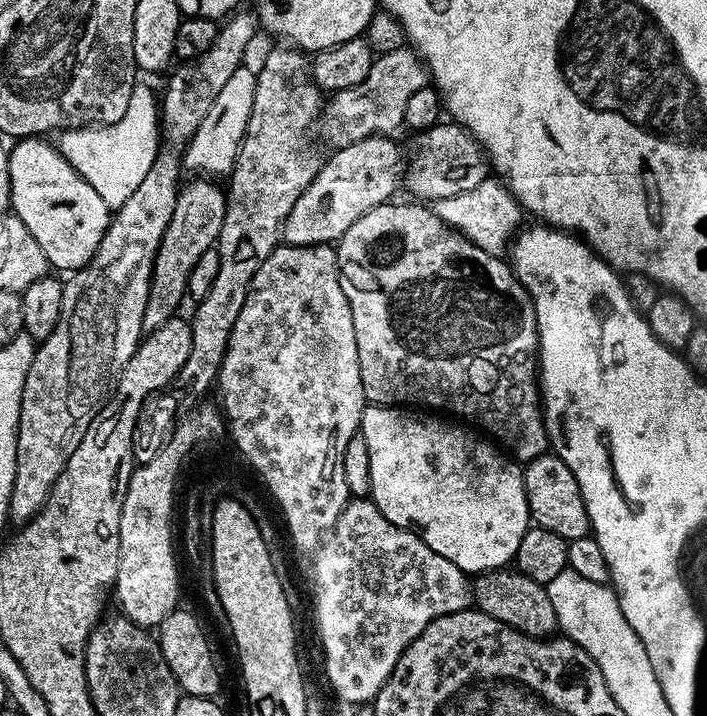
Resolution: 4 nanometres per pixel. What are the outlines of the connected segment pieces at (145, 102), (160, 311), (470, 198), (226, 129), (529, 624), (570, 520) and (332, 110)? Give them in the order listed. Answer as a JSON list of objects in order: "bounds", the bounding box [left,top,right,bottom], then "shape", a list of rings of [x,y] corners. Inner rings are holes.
[{"bounds":[56,83,159,209],"shape":[[[137,83],[130,98],[130,105],[122,118],[112,124],[65,129],[56,140],[62,155],[77,174],[89,182],[109,209],[120,208],[126,198],[130,198],[139,183],[146,178],[147,171],[154,164],[159,152],[159,105],[150,87]]]},{"bounds":[144,178,225,333],"shape":[[[196,178],[193,184],[188,184],[176,193],[174,214],[164,231],[162,242],[156,251],[156,260],[152,263],[152,285],[148,291],[148,301],[144,311],[144,332],[150,333],[162,322],[181,311],[180,303],[186,300],[188,279],[198,266],[198,258],[206,254],[208,248],[213,247],[216,235],[220,232],[224,217],[225,193],[208,178]]]},{"bounds":[434,178,522,257],"shape":[[[496,178],[483,180],[472,190],[435,201],[434,211],[441,221],[455,228],[473,244],[486,250],[491,256],[501,257],[508,242],[508,231],[519,222],[522,209],[510,195],[507,187]]]},{"bounds":[182,66,256,177],"shape":[[[242,66],[234,70],[226,86],[222,86],[218,98],[214,98],[206,118],[202,118],[202,126],[198,126],[192,140],[184,149],[182,164],[185,169],[193,168],[196,174],[211,174],[213,177],[220,176],[223,172],[224,175],[231,173],[232,163],[236,160],[244,137],[246,122],[250,118],[250,110],[254,106],[255,85],[256,73],[251,67],[248,69],[248,66]]]},{"bounds":[470,566,557,638],"shape":[[[508,566],[498,568],[495,572],[481,572],[471,581],[470,587],[475,607],[498,618],[498,622],[537,638],[551,637],[557,631],[554,606],[550,603],[547,587],[534,582],[534,578],[530,578],[525,572]]]},{"bounds":[522,454,590,541],"shape":[[[554,454],[535,456],[522,468],[524,489],[528,499],[528,515],[533,525],[554,530],[562,539],[570,541],[589,535],[590,525],[578,484],[574,482],[574,474]]]},{"bounds":[318,47,429,150],"shape":[[[411,47],[379,53],[370,66],[370,74],[366,74],[358,86],[350,86],[327,97],[318,117],[320,136],[329,144],[329,149],[335,150],[367,136],[395,133],[395,128],[404,124],[410,94],[429,87],[429,84],[428,69]]]}]

